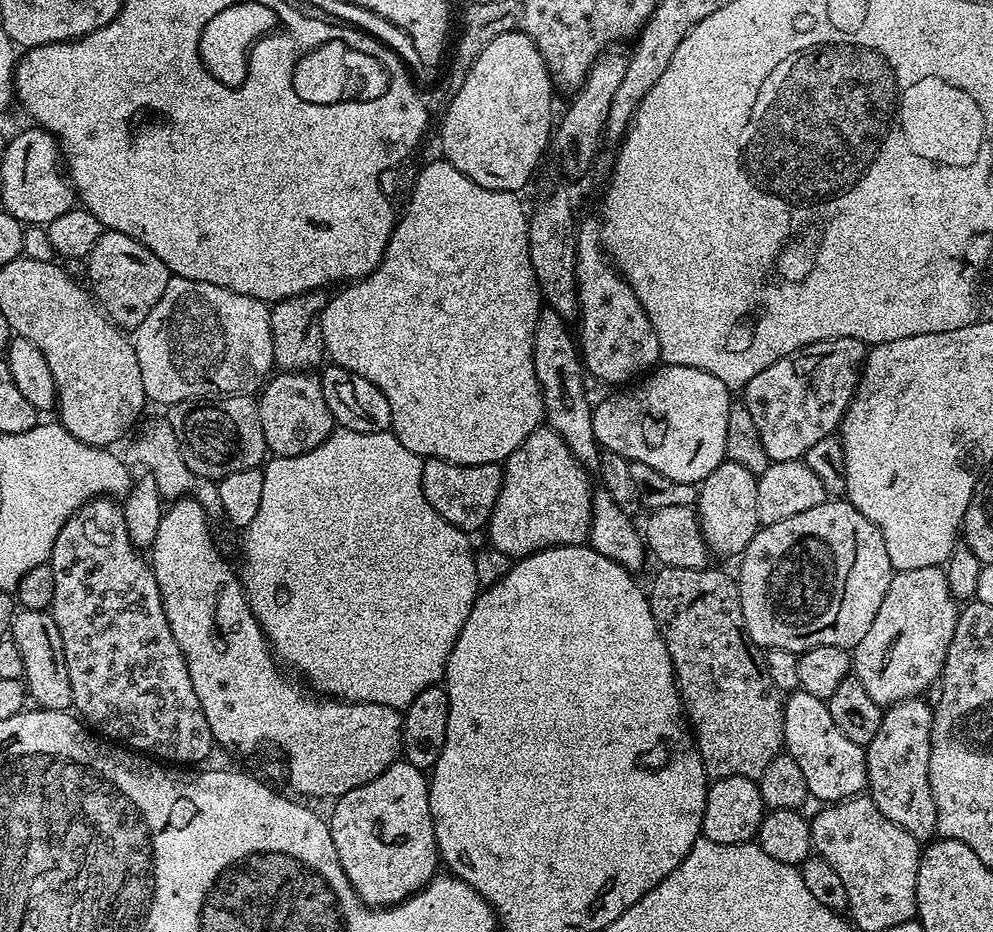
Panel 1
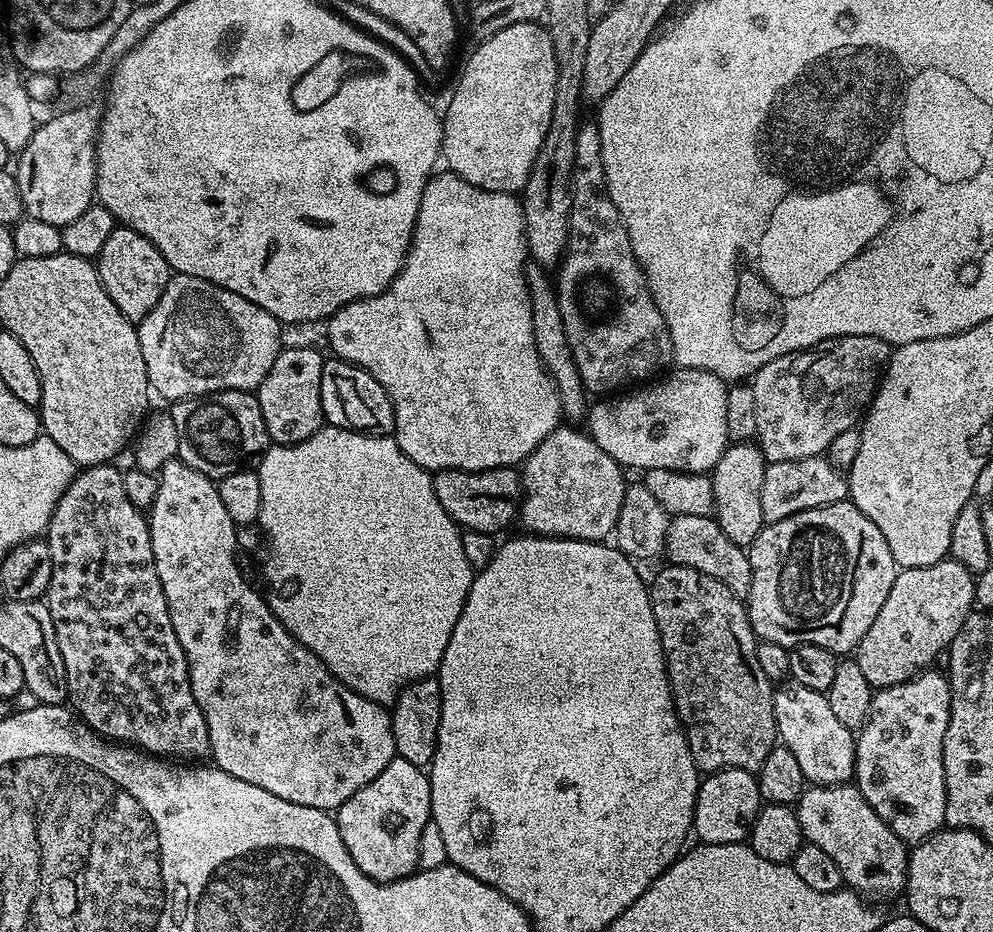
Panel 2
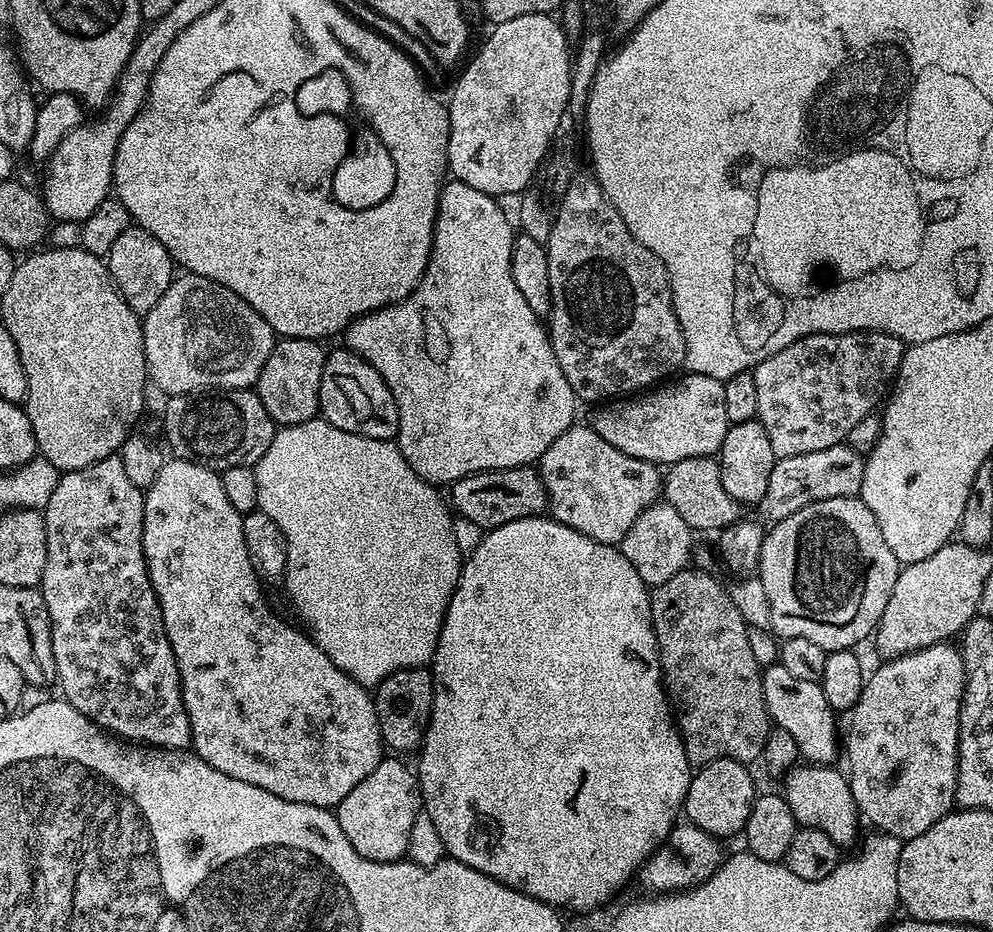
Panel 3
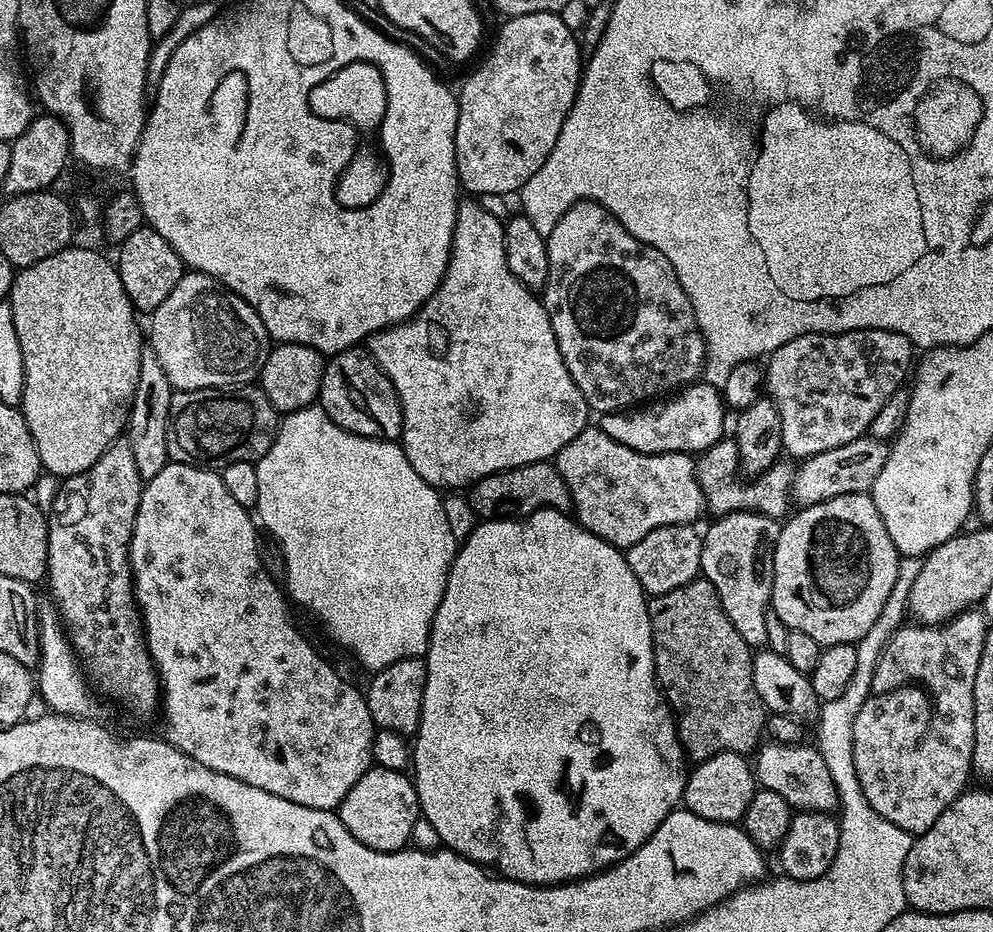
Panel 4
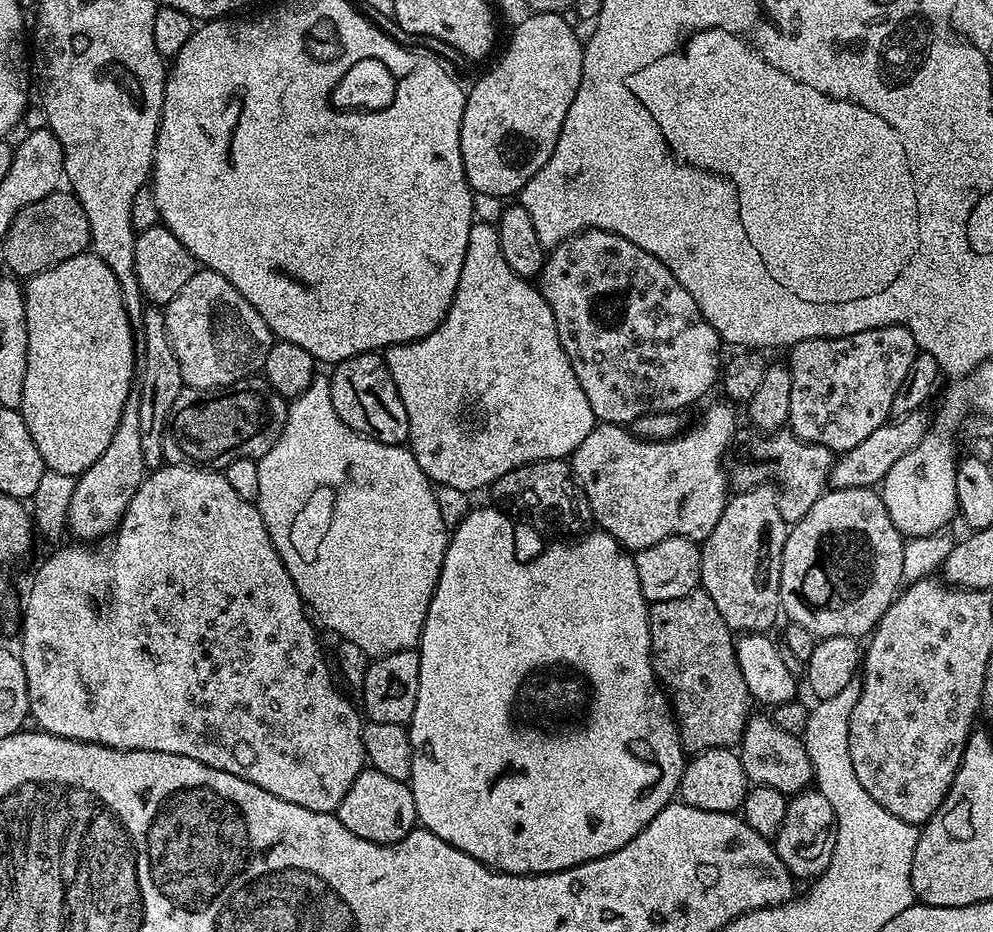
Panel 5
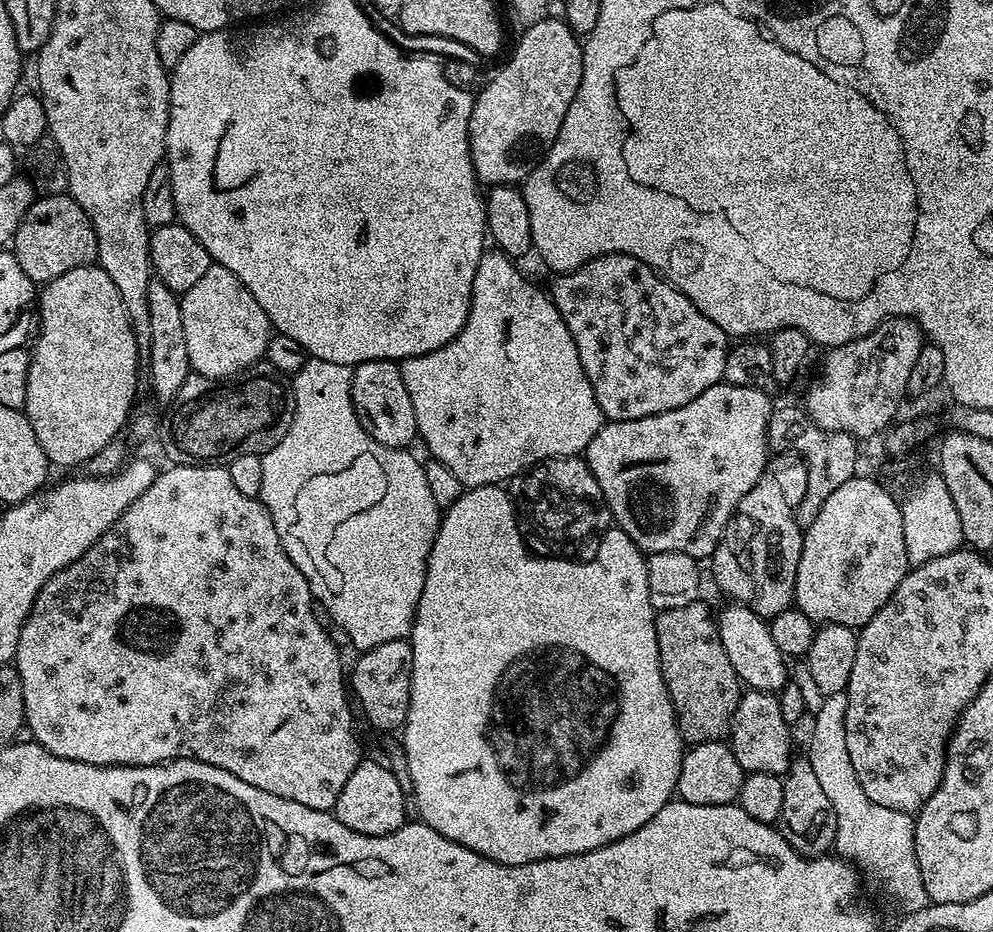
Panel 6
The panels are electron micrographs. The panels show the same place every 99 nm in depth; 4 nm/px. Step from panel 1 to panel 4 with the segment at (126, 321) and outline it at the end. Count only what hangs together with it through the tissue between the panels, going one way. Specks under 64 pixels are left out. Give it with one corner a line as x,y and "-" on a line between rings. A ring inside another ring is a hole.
143,226
134,230
119,245
118,251
122,286
137,313
150,314
155,308
162,306
162,302
170,298
170,290
174,290
174,286
178,286
178,282
184,277
186,265
178,258
174,246
170,246
170,242
166,242
166,238
162,238
162,234
158,234
153,228

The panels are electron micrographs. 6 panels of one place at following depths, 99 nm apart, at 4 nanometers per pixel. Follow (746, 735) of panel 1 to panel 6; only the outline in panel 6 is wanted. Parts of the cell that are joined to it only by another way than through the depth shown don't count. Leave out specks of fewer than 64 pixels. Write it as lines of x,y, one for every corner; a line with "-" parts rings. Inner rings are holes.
699,598
686,606
656,612
660,673
676,712
680,739
688,746
723,741
731,733
734,710
742,695
738,674
722,650
717,617
703,602

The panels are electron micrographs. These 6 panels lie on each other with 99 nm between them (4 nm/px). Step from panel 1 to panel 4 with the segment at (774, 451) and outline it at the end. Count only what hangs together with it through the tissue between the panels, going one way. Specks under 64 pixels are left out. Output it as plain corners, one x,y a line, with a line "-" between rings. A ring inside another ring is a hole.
877,328
849,332
811,332
786,342
786,346
778,346
778,350
767,357
764,383
767,395
778,410
778,418
782,418
783,451
789,457
807,458
822,454
822,450
834,450
834,446
846,446
846,442
854,442
865,435
870,422
874,422
878,415
878,410
890,402
895,392
901,391
903,384
900,383
909,379
914,364
912,352
913,344
902,334

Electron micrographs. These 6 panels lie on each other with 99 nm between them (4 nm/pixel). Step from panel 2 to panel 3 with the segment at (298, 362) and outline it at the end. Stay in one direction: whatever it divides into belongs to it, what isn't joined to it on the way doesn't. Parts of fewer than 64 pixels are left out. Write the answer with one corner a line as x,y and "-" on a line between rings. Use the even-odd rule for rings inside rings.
277,339
272,348
270,358
266,358
266,366
262,366
262,374
257,378
254,391
266,406
266,414
270,414
277,426
285,424
301,424
317,419
320,412
320,383
324,369
325,349
314,340

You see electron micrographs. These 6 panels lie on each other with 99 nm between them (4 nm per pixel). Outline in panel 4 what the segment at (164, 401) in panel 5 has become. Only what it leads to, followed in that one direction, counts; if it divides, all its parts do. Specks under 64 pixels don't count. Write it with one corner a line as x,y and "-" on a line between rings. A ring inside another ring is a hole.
150,346
143,347
140,352
138,385
135,387
126,425
126,438
130,442
141,481
147,482
150,478
154,478
154,475
169,463
166,430
173,391
157,355

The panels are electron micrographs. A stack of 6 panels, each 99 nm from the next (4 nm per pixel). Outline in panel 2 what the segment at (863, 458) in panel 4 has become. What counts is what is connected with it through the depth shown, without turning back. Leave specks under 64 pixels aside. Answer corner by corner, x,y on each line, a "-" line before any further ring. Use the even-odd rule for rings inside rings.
811,456
790,462
768,464
762,478
762,518
765,524
782,522
802,510
827,504
842,504
849,499
848,477
824,456

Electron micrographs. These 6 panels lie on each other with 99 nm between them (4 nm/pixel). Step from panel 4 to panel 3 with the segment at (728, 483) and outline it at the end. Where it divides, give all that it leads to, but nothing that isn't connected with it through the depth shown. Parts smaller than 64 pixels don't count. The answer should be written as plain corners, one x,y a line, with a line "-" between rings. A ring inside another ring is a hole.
716,456
682,458
682,462
667,465
662,476
662,496
697,533
719,533
735,524
742,516
741,504
730,498
730,494
726,494
726,486
722,486
722,470

